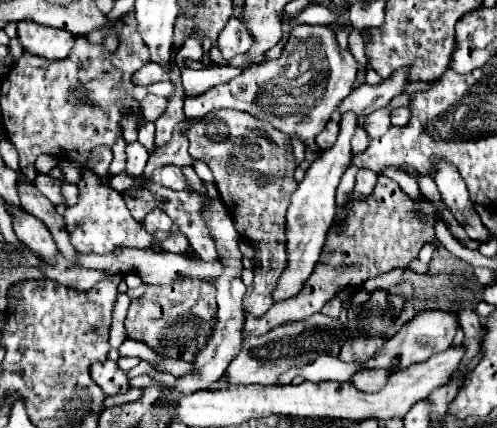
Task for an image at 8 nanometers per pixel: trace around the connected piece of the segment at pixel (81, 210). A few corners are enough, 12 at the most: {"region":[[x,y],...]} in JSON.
{"region":[[93,171],[65,229],[81,253],[149,249],[153,239]]}

